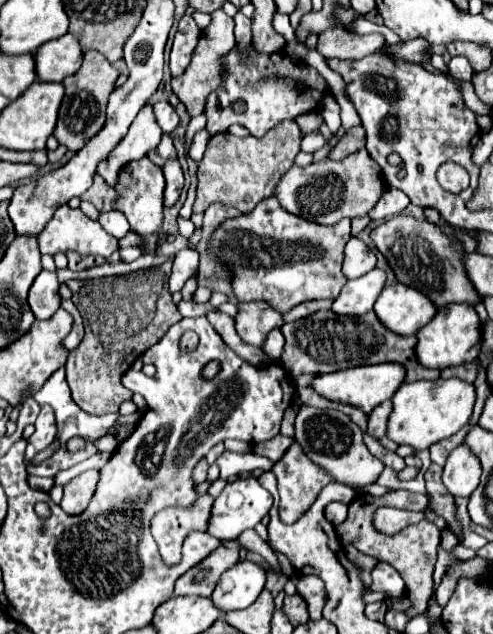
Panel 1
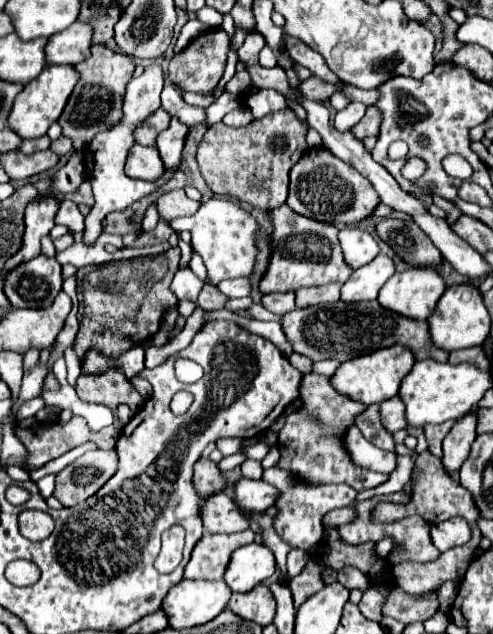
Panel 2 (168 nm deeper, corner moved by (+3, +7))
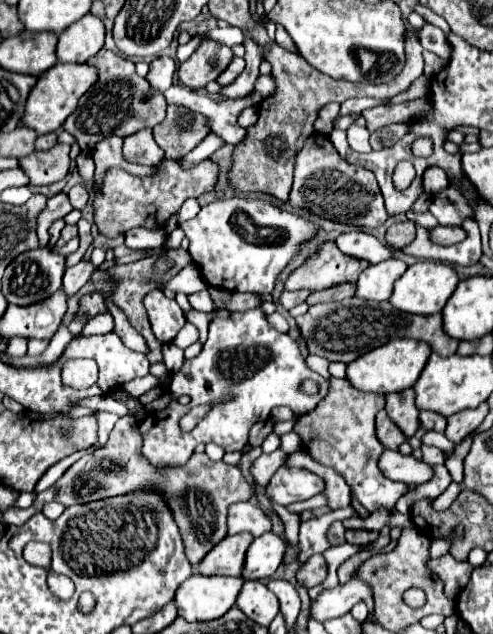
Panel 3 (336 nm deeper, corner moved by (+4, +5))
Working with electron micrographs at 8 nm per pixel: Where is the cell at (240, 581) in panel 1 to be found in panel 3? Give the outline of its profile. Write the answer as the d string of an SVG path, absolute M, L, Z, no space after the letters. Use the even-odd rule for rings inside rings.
M272 532L254 538L254 542L246 552L246 560L240 576L244 578L244 582L270 578L280 566L284 552L286 552L286 542L274 536Z

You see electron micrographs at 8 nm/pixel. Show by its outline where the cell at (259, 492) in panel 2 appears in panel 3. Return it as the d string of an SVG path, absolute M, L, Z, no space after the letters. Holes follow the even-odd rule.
M280 468L268 482L266 496L274 504L288 506L292 502L308 500L308 498L320 494L322 488L324 488L324 482L308 470Z

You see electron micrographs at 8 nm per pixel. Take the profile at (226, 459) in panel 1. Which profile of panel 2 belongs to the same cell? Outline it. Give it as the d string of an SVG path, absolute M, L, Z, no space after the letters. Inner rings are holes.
M257 442L255 446L249 446L249 448L245 450L247 458L253 458L253 460L263 460L267 452L269 452L269 446L267 446L267 442Z

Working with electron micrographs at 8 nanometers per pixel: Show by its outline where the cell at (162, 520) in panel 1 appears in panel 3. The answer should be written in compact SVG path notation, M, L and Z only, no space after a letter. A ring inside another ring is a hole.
M236 502L228 508L228 534L250 532L252 536L262 536L270 526L270 518L250 502Z

